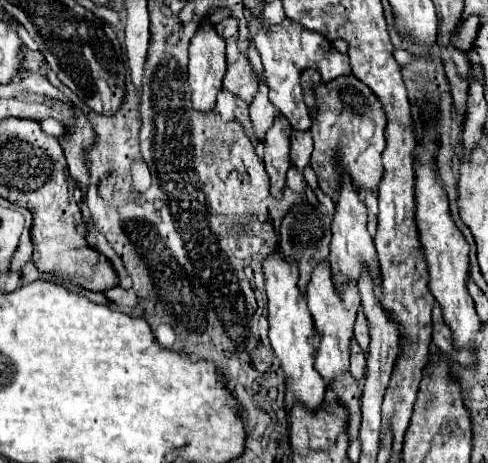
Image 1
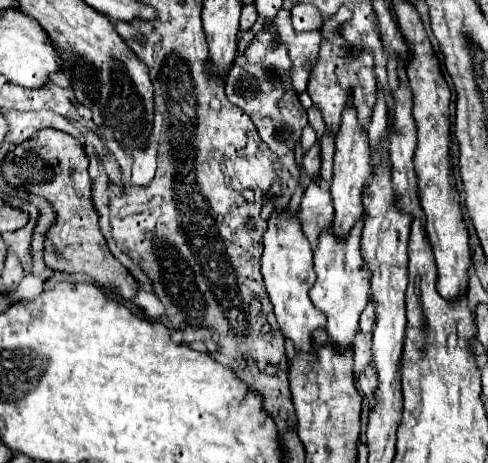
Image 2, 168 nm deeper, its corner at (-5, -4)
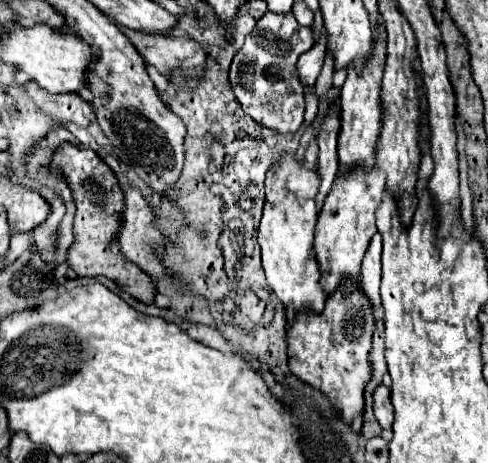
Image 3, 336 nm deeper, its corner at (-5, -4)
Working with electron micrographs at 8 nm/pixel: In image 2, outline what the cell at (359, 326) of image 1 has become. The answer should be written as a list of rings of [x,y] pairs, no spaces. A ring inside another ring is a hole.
[[[369,300],[369,304],[365,306],[365,310],[361,312],[359,328],[361,328],[361,332],[371,332],[371,330],[373,330],[373,324],[375,324],[375,306],[373,306],[373,302]]]

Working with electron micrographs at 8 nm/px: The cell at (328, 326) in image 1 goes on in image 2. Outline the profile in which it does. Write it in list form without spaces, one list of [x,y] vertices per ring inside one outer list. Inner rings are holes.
[[[363,218],[357,220],[353,230],[345,240],[337,240],[333,236],[333,228],[323,230],[319,244],[313,252],[315,260],[315,272],[317,272],[317,282],[313,284],[309,296],[311,302],[325,312],[327,316],[327,332],[329,336],[339,342],[339,346],[347,346],[353,342],[359,326],[359,316],[363,308],[369,302],[369,268],[365,260],[361,258],[359,244],[361,244],[361,230],[363,230]]]

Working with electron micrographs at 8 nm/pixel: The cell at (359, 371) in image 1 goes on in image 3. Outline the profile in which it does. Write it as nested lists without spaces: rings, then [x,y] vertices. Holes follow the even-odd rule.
[[[379,384],[373,390],[373,412],[379,420],[381,428],[391,428],[393,424],[393,406],[389,400],[389,388],[385,384]]]

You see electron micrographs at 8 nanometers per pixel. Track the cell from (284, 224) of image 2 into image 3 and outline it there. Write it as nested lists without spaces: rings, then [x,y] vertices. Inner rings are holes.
[[[281,154],[277,164],[267,172],[265,180],[265,208],[263,218],[259,226],[259,246],[263,256],[263,270],[267,276],[267,286],[275,292],[279,302],[287,308],[293,308],[295,314],[301,312],[313,312],[321,314],[327,296],[319,288],[321,270],[313,256],[313,230],[317,224],[317,206],[315,206],[315,194],[319,190],[319,178],[315,170],[309,170],[303,166],[303,160],[291,154]]]

